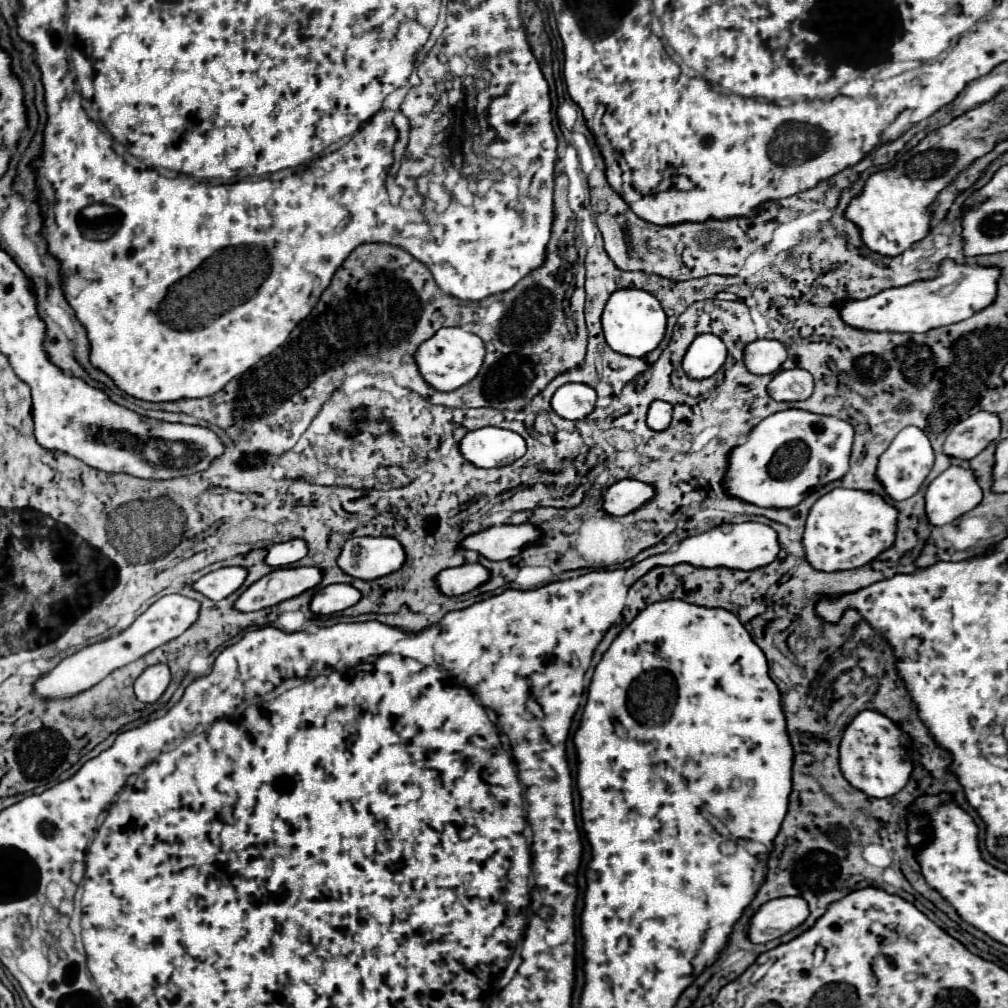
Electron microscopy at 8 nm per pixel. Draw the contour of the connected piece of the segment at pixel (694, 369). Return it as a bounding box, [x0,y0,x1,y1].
[684,335,726,379]

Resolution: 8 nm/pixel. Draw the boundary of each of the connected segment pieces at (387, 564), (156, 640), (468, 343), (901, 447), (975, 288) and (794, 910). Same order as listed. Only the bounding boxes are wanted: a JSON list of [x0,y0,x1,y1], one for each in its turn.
[[338,537,406,581],[36,595,200,699],[416,327,485,391],[878,425,934,501],[840,259,1000,333],[750,897,810,943]]

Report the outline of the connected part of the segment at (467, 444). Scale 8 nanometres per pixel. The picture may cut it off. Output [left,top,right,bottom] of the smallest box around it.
[460,427,526,467]

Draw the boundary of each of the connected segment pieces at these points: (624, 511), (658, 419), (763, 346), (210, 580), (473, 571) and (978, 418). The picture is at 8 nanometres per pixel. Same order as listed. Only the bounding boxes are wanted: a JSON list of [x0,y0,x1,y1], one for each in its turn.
[[602,479,654,515],[648,401,672,431],[744,339,788,375],[194,567,248,601],[438,563,490,595],[944,411,1000,459]]

